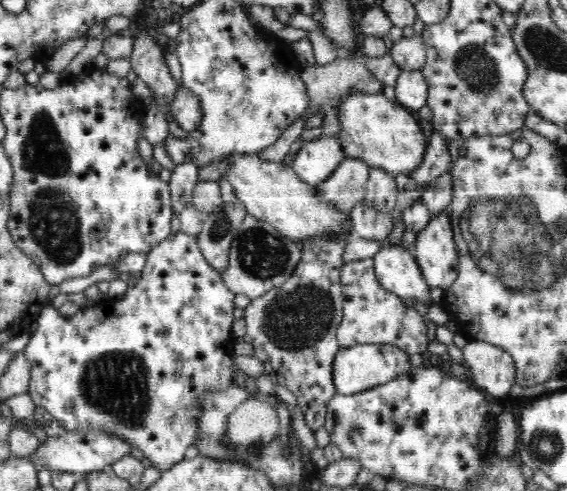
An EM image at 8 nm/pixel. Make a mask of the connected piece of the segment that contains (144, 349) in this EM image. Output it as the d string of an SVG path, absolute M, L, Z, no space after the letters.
M181 231L166 240L162 240L158 247L149 252L146 264L138 282L130 284L126 294L119 300L110 298L95 304L90 308L82 308L73 316L66 317L60 315L54 307L47 305L38 314L39 324L34 333L30 333L29 342L23 350L24 356L31 364L31 380L28 394L36 406L45 408L54 418L54 423L63 432L82 432L88 433L90 430L100 430L107 434L117 434L122 439L128 441L130 445L137 446L144 452L148 462L156 466L160 472L166 472L174 467L174 464L182 462L184 456L189 456L186 452L188 446L193 446L196 436L198 436L197 414L199 404L206 391L217 391L228 388L234 383L232 370L233 366L233 334L232 324L237 318L233 315L234 293L224 285L221 275L210 263L206 261L198 246L197 237L186 235Z

